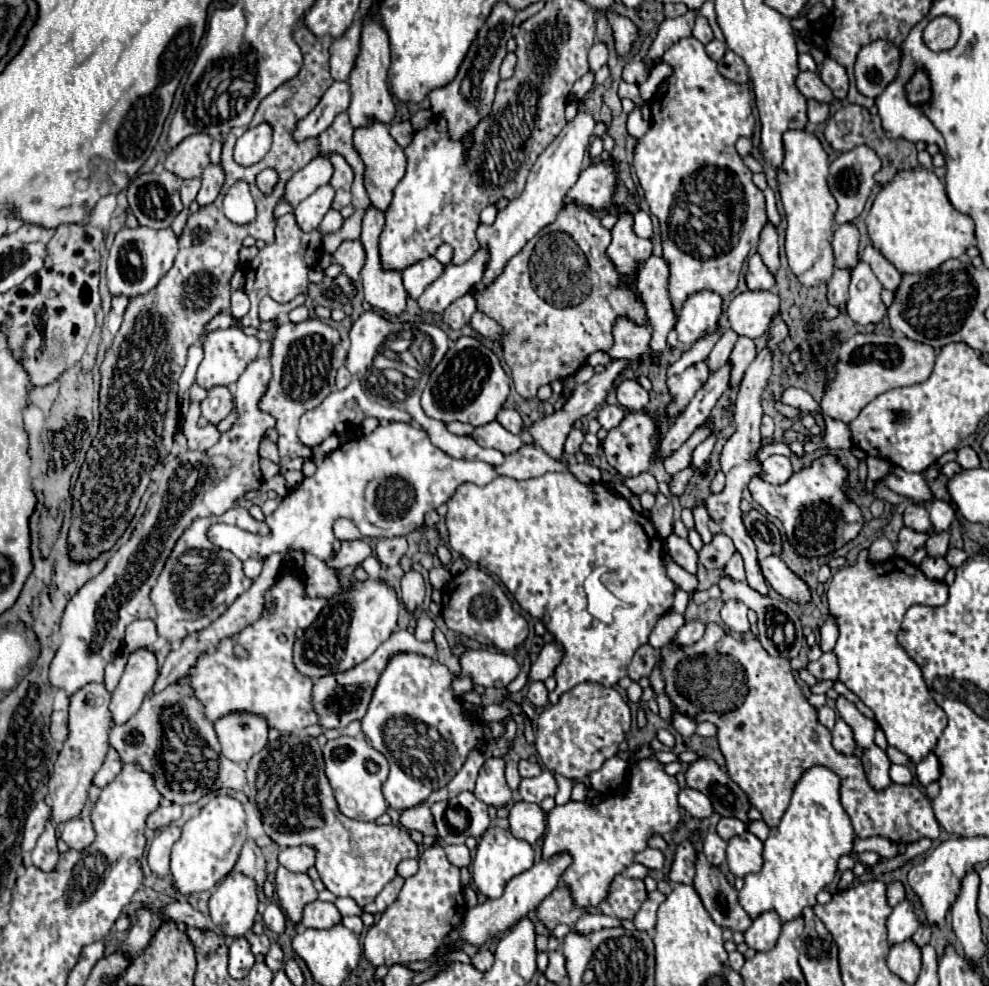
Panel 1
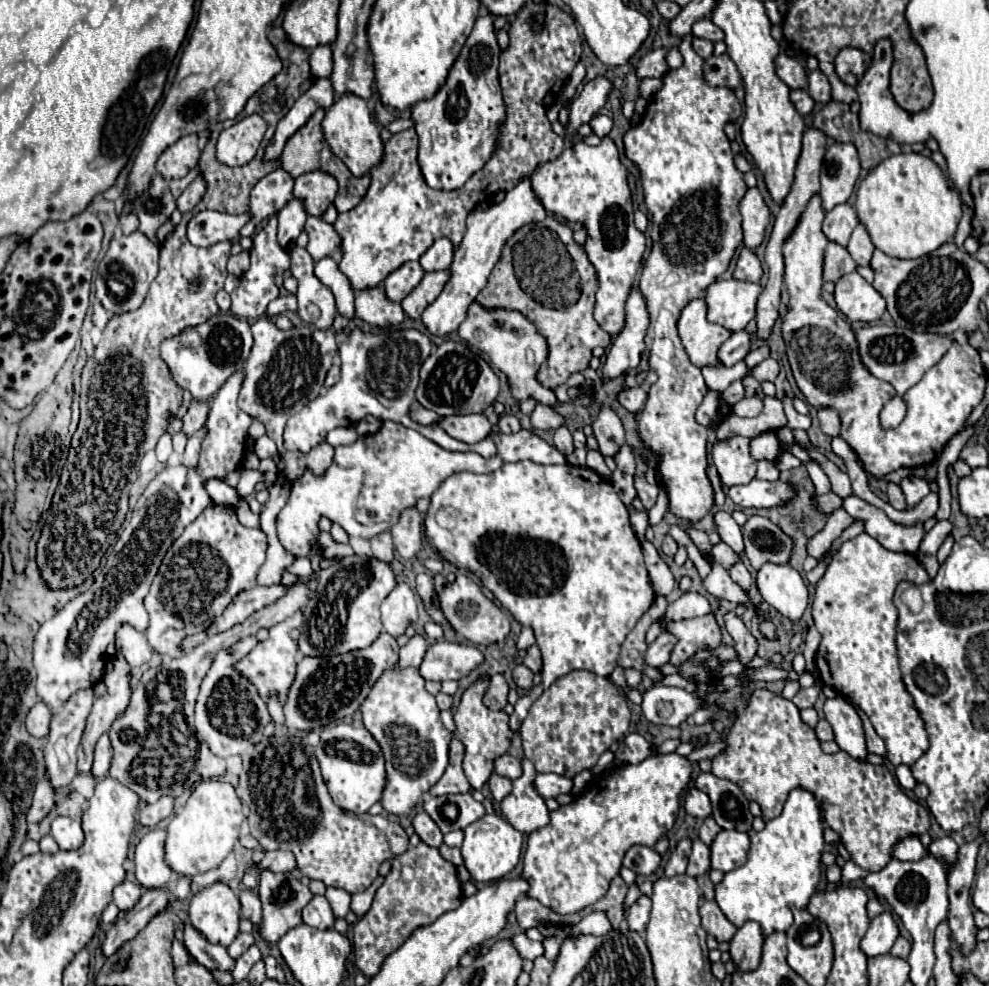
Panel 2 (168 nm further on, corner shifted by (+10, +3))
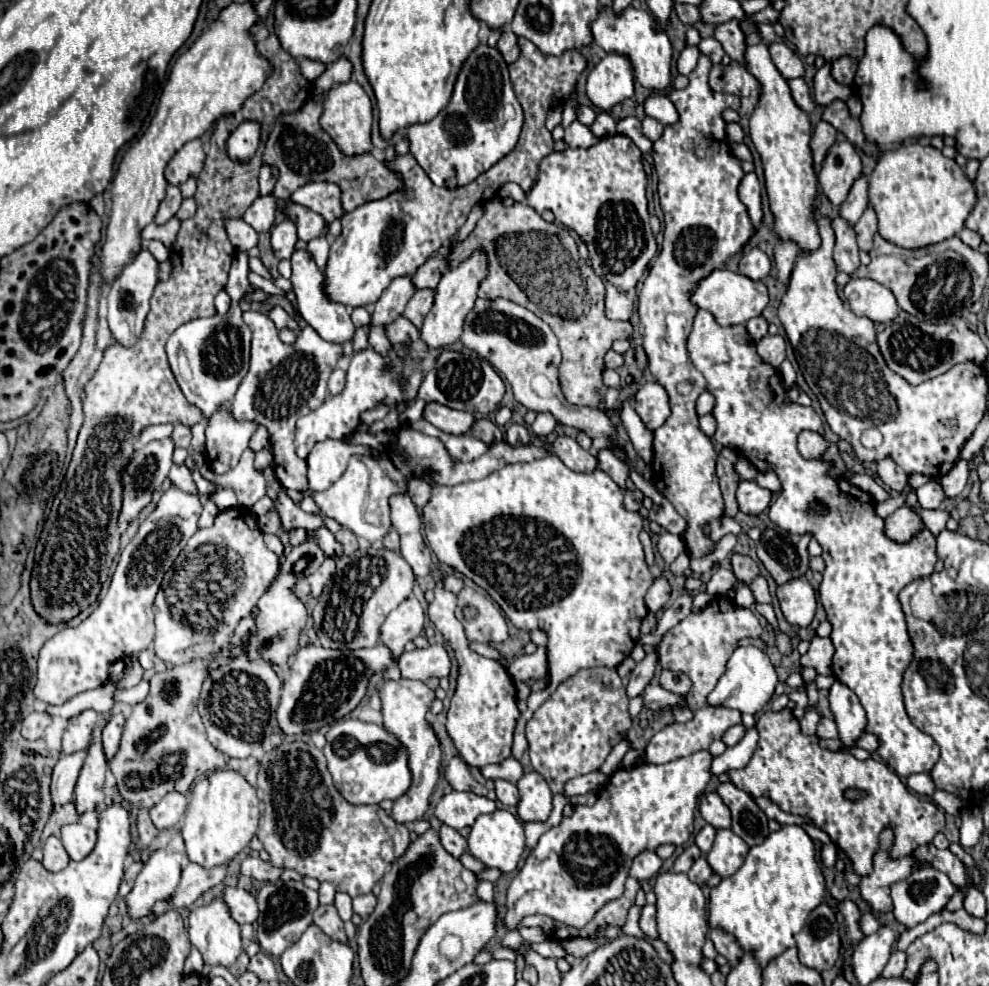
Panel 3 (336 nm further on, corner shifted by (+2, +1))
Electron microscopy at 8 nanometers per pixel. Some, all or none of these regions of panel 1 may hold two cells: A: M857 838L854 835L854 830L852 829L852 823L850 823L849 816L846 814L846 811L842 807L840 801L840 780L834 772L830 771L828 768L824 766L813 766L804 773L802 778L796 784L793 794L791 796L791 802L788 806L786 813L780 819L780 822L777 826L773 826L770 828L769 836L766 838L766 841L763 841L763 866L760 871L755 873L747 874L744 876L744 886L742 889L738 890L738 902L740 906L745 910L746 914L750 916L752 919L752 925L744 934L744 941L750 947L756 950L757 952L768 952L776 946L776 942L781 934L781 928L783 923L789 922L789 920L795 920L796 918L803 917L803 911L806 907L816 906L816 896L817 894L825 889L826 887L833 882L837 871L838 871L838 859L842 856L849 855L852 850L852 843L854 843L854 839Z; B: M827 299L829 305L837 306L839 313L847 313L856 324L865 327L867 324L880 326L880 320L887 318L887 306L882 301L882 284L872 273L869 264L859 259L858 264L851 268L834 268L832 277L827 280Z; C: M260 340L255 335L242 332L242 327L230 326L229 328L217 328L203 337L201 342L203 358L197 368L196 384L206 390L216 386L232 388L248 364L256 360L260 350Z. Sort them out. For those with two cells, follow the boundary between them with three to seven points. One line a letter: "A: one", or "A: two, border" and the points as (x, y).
A: two, border (752, 921), (763, 911), (773, 910), (782, 923)
B: two, border (852, 269), (848, 285), (848, 296), (845, 301), (846, 311)
C: one

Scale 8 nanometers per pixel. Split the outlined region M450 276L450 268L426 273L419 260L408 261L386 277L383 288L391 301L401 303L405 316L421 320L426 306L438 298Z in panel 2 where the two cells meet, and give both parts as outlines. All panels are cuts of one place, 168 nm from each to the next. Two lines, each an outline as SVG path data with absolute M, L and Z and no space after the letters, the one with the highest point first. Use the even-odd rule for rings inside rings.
M419 260L408 261L405 265L401 265L383 281L383 288L387 297L391 301L401 303L412 289L420 283L424 274L426 274L426 271L422 269Z
M450 268L424 274L420 283L401 302L405 316L412 320L421 320L426 306L438 298L438 295L444 290L446 282L450 280L450 276Z

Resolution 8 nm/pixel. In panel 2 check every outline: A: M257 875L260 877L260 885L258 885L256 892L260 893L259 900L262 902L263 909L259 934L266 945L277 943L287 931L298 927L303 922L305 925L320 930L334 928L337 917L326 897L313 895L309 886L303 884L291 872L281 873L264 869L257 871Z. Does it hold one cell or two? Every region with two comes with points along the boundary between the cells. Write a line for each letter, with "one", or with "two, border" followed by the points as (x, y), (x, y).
A: two, border (313, 895), (301, 909), (302, 922)

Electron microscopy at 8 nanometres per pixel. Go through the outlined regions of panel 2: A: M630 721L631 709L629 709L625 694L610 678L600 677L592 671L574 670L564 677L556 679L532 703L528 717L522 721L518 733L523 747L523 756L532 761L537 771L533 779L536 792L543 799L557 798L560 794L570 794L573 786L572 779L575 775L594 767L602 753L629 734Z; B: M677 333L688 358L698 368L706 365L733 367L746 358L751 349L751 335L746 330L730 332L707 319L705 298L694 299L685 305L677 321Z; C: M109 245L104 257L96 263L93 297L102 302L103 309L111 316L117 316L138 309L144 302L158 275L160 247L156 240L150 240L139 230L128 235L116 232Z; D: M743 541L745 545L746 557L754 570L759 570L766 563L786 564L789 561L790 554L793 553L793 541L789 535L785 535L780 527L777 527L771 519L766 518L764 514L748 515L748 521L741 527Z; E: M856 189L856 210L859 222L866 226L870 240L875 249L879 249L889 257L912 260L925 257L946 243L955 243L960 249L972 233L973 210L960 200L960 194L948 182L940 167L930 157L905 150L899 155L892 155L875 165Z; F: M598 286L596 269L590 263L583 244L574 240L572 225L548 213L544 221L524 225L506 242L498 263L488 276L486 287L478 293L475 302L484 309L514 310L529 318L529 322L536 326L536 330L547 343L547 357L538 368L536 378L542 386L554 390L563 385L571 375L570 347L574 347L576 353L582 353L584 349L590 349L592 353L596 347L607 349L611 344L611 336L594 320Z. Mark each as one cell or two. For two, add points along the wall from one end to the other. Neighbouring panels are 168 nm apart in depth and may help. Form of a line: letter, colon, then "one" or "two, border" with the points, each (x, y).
A: two, border (537, 773), (555, 772), (568, 776), (571, 779)
B: two, border (731, 332), (729, 337), (717, 349), (716, 358), (719, 365)
C: one
D: one
E: two, border (963, 204), (961, 219), (953, 234), (953, 241)
F: one

